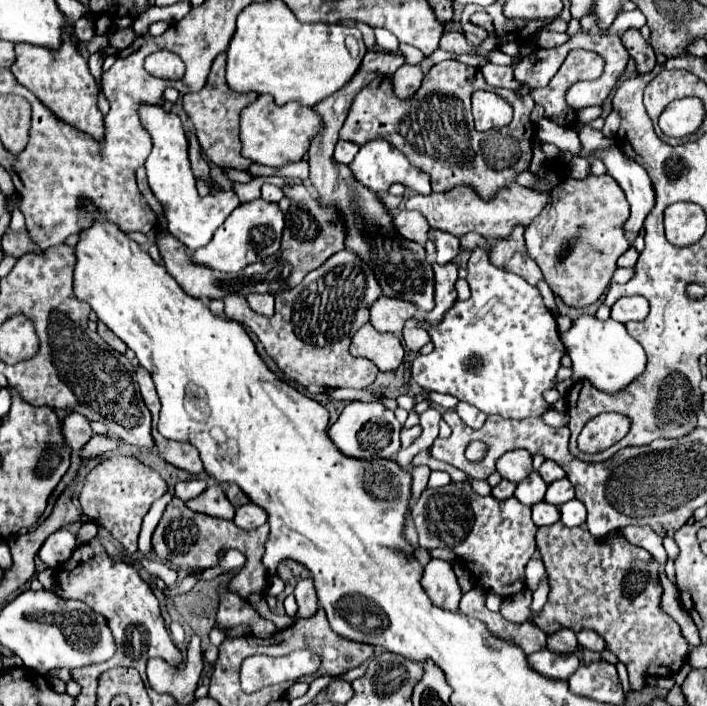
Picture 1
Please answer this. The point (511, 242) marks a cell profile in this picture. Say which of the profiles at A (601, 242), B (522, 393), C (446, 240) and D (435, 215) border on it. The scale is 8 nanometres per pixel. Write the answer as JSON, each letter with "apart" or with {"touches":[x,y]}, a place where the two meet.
{"A":{"touches":[530,256]},"B":{"touches":[509,270]},"C":"apart","D":{"touches":[510,232]}}

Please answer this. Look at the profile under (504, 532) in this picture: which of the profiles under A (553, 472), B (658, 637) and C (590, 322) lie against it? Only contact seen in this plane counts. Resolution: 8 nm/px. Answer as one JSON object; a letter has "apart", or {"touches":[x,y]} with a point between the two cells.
{"A":"apart","B":{"touches":[535,538]},"C":"apart"}

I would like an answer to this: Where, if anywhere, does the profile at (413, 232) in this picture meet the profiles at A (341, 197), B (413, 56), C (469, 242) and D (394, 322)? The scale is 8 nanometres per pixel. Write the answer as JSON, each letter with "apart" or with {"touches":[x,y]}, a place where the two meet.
{"A":{"touches":[400,236]},"B":"apart","C":"apart","D":"apart"}

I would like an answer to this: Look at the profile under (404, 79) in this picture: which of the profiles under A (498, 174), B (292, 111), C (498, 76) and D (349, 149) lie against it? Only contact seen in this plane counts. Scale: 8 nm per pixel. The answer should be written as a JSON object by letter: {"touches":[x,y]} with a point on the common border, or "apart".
{"A":{"touches":[404,98]},"B":"apart","C":"apart","D":"apart"}

